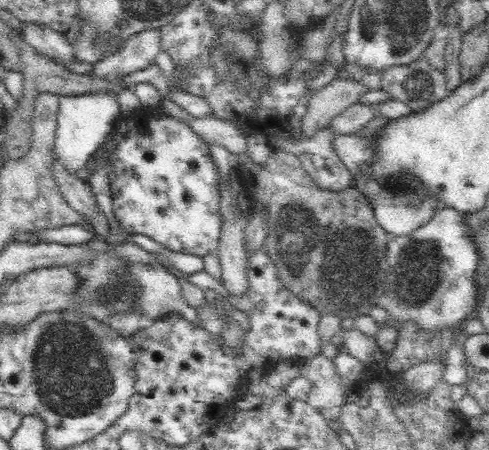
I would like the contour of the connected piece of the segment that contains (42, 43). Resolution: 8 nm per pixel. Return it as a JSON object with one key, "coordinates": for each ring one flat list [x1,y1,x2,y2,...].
{"coordinates":[[21,21,20,35,27,45,39,53,60,62,73,61,75,49,69,45,63,32,52,29,45,23]]}

